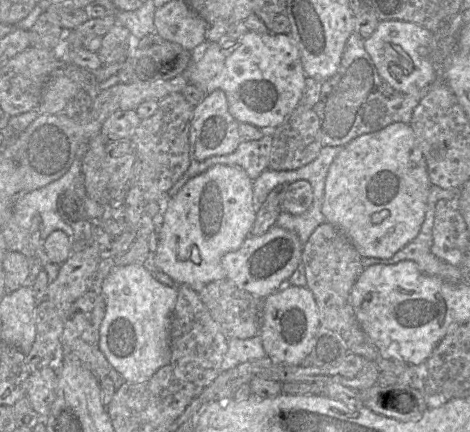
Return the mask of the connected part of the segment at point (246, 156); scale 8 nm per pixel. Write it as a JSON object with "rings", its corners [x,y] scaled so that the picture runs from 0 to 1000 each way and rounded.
{"rings":[[[572,303],[562,308],[551,324],[513,326],[491,356],[453,361],[430,375],[406,370],[398,396],[357,442],[357,454],[370,456],[402,414],[462,380],[513,387],[528,410],[540,419],[570,389],[577,338],[579,310]]]}

